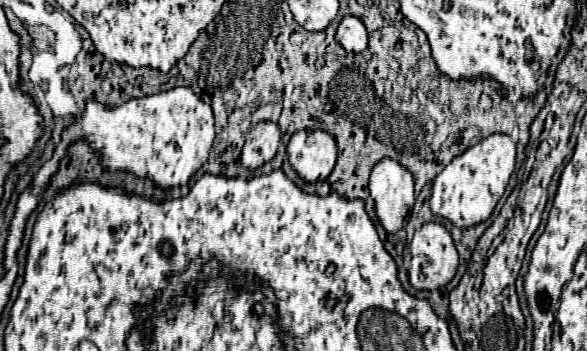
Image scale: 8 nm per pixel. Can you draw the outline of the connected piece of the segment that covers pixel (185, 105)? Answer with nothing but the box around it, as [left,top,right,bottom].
[32,87,216,189]

